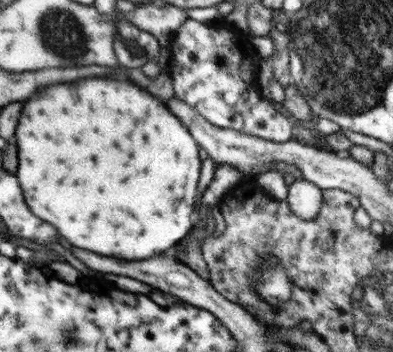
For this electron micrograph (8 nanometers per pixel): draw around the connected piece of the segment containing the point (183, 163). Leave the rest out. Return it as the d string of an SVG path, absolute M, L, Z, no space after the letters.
M92 77L92 79L78 79L76 83L58 83L50 85L38 93L34 93L22 107L18 129L16 129L16 147L18 147L18 179L22 179L22 191L26 191L26 199L30 199L30 207L34 207L34 215L42 215L48 223L58 227L58 233L66 237L74 247L106 255L118 259L148 259L152 255L164 253L168 247L176 245L188 231L192 229L192 213L196 201L196 187L200 175L200 149L196 140L190 135L186 126L174 117L166 105L162 105L156 97L148 91L138 87L130 81L106 79L106 77Z

